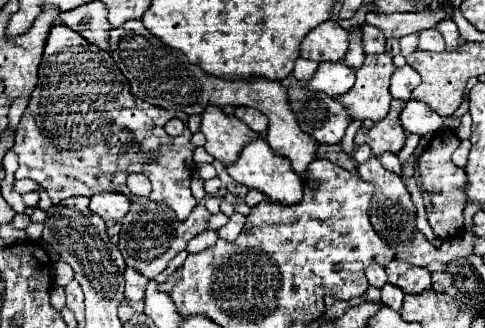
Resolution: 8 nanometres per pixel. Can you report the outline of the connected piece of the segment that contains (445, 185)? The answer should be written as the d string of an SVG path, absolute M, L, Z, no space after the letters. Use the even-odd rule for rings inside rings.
M440 130L438 134L432 136L430 146L424 150L424 154L418 160L418 170L420 170L420 180L426 192L430 192L430 200L432 200L432 208L426 212L428 222L434 230L434 234L440 240L450 240L456 234L460 234L460 230L464 228L464 216L462 210L466 206L466 196L464 196L464 188L466 188L466 174L464 170L456 168L452 164L452 152L460 146L460 138L454 132L448 130Z

